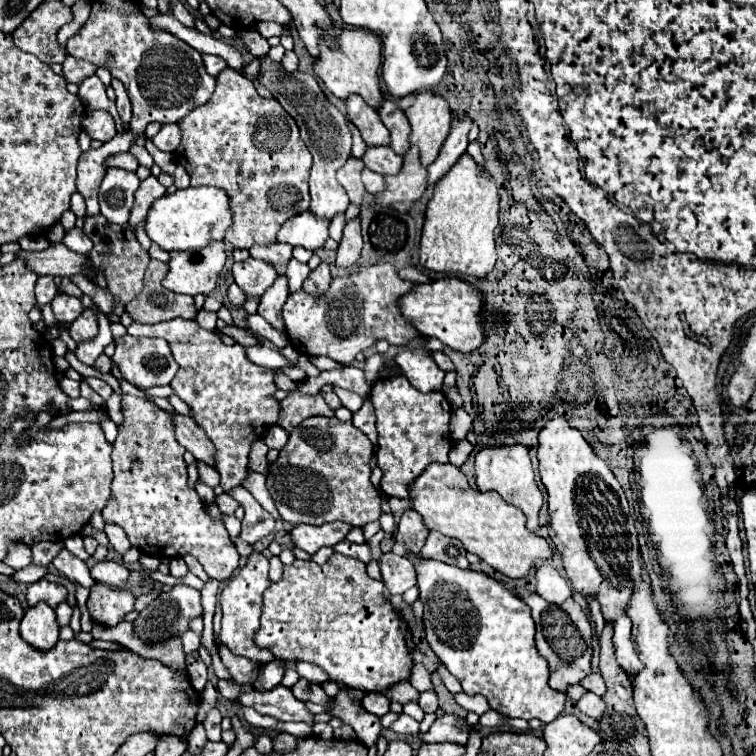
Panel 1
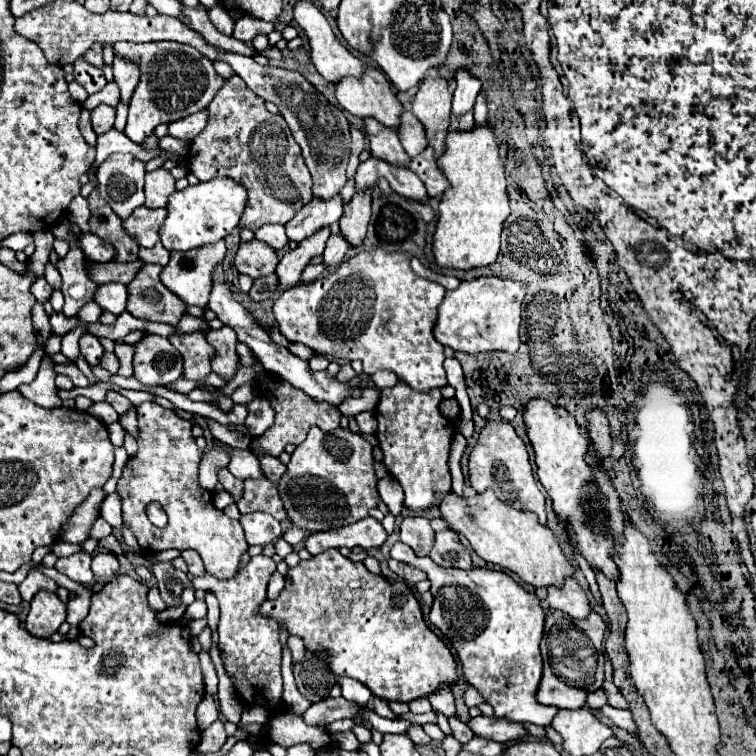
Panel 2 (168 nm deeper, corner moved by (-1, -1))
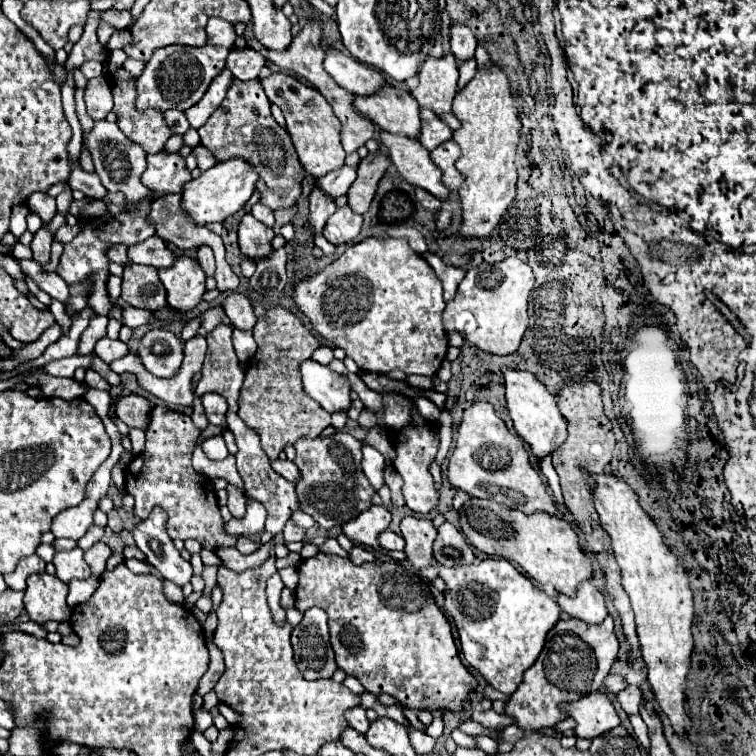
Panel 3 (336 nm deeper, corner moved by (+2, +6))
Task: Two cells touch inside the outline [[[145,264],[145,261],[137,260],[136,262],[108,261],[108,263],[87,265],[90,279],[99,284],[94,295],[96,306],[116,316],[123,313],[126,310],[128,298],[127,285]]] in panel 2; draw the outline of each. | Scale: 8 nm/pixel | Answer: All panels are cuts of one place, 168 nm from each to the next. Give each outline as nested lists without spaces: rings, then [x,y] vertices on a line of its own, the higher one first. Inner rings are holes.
[[[143,260],[125,263],[108,261],[108,263],[87,265],[87,270],[94,283],[104,285],[110,282],[118,282],[127,286],[145,264]]]
[[[110,282],[99,285],[95,295],[96,306],[100,306],[113,315],[120,315],[126,310],[128,290],[123,283]]]

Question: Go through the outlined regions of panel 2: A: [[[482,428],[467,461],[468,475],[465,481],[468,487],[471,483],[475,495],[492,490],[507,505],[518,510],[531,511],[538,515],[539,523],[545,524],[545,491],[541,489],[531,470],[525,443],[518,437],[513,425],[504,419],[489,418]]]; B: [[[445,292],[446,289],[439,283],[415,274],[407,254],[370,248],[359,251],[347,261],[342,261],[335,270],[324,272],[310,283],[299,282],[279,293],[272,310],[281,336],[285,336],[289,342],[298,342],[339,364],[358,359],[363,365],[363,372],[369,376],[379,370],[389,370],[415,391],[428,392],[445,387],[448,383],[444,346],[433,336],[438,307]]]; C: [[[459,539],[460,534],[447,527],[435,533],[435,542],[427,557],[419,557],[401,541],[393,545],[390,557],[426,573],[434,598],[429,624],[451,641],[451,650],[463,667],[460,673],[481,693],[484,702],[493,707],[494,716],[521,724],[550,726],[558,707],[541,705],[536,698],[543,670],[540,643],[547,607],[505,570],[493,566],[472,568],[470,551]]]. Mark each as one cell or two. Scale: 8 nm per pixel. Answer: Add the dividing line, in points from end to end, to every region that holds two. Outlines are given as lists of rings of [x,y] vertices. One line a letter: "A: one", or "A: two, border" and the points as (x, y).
A: one
B: one
C: two, border (428, 555), (434, 562), (442, 566), (463, 569), (471, 568)

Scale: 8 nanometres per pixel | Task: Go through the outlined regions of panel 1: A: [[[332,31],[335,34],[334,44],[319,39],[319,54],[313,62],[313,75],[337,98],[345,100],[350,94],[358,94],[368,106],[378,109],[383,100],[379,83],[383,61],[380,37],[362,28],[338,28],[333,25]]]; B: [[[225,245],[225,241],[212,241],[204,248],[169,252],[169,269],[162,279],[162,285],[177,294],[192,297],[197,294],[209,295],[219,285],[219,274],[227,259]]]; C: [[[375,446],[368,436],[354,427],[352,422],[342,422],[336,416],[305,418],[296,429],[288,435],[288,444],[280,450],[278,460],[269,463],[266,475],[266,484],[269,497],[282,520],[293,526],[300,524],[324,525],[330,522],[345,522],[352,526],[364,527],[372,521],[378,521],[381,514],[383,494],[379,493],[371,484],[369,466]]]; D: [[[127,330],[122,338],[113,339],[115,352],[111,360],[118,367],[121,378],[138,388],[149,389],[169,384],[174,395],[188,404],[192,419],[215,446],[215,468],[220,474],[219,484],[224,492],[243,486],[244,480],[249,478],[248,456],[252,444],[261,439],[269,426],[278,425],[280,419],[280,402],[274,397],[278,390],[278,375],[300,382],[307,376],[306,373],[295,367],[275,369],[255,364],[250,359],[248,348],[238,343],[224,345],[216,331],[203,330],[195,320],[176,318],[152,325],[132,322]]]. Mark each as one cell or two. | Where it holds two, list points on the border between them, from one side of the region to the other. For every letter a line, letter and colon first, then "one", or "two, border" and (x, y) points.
A: one
B: one
C: one
D: two, border (127, 334), (161, 337), (167, 343), (177, 364), (170, 384)

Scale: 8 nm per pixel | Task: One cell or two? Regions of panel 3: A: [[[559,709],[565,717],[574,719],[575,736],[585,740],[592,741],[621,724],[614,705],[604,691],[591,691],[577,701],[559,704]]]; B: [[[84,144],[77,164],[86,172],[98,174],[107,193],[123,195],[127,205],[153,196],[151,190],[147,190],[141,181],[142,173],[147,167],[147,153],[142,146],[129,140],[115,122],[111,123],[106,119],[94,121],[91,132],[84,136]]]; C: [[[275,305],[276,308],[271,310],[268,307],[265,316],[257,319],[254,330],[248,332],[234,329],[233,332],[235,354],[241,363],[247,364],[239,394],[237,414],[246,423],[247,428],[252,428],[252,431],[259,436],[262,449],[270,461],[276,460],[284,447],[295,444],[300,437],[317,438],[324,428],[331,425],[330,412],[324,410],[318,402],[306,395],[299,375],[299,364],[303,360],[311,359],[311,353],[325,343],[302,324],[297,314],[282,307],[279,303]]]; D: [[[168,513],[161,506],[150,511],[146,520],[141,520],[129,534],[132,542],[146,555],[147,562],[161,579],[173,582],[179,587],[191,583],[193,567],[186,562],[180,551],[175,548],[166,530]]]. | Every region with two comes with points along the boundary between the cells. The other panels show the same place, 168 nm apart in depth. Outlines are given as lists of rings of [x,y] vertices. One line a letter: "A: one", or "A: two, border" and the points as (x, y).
A: one
B: two, border (85, 145), (90, 152), (95, 172)
C: two, border (251, 331), (256, 343), (256, 351), (248, 363)
D: one

